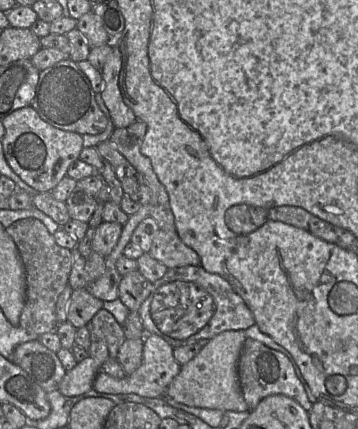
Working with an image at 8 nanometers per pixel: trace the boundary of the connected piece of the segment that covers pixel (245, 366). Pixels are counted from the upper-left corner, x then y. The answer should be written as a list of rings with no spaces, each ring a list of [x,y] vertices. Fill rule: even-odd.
[[[246,338],[238,360],[238,377],[250,411],[255,409],[262,399],[274,394],[293,398],[308,412],[313,406],[288,357],[257,340]]]

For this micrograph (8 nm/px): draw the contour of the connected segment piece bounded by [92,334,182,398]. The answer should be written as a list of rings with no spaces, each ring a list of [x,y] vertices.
[[[146,334],[144,337],[141,365],[131,374],[121,379],[99,371],[93,382],[93,389],[108,394],[137,394],[147,398],[164,398],[172,380],[178,375],[181,366],[173,354],[173,347],[156,334]]]

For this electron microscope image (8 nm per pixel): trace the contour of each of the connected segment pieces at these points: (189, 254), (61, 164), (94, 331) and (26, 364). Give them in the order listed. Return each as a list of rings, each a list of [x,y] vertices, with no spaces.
[[[159,229],[153,238],[149,254],[168,269],[201,265],[200,256],[182,242],[176,231]]]
[[[30,105],[9,113],[1,121],[4,126],[1,142],[8,165],[38,192],[50,192],[67,175],[69,166],[80,159],[84,148],[82,135],[52,126]]]
[[[104,308],[100,309],[86,325],[90,333],[89,357],[99,364],[117,359],[119,349],[126,340],[123,325]]]
[[[40,340],[19,344],[14,349],[13,363],[21,367],[47,393],[58,389],[66,373],[57,354]]]

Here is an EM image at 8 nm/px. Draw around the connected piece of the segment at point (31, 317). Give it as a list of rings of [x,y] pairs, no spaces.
[[[36,218],[17,220],[5,229],[18,248],[26,273],[26,302],[20,315],[20,327],[39,336],[56,331],[56,303],[68,285],[72,269],[72,250],[59,246],[54,234]]]

